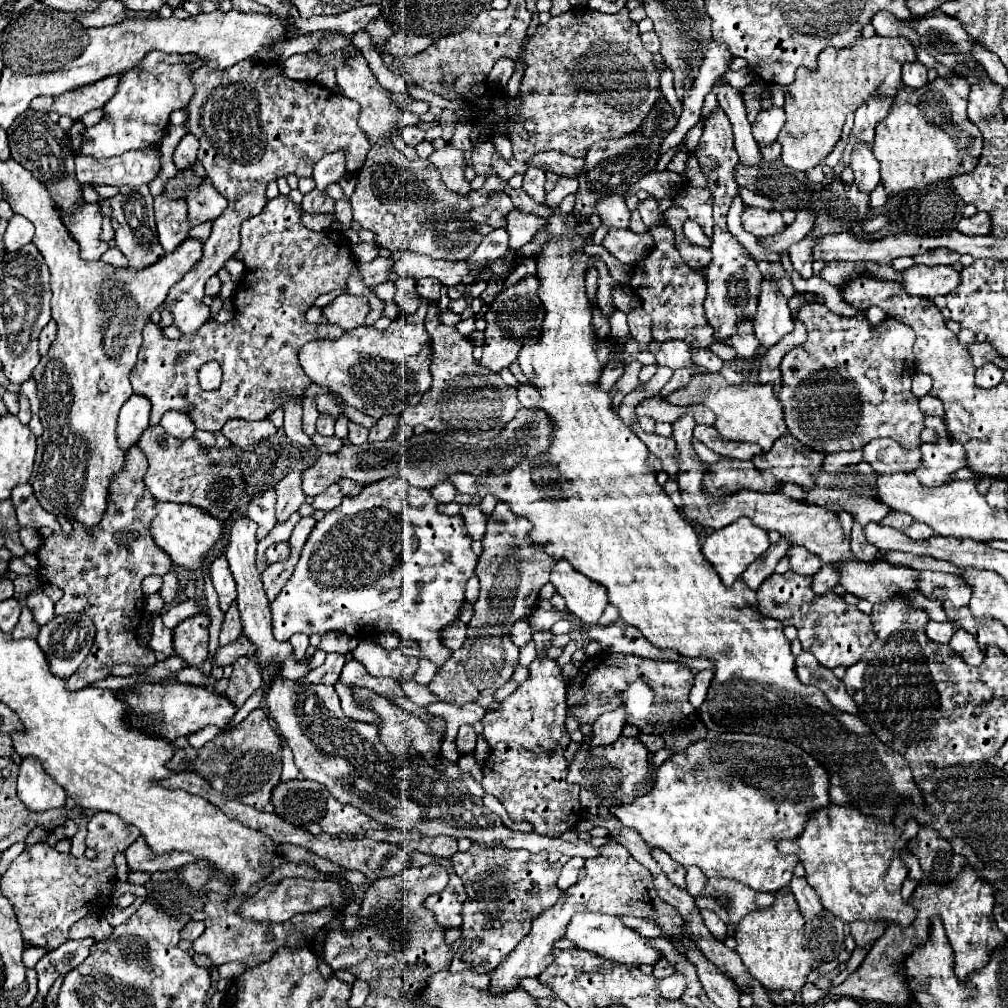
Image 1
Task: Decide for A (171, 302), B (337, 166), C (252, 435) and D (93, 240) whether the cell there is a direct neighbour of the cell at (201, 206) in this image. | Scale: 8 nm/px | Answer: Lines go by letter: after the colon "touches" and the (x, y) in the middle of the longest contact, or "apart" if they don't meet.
A: touches (220, 194)
B: apart
C: apart
D: apart

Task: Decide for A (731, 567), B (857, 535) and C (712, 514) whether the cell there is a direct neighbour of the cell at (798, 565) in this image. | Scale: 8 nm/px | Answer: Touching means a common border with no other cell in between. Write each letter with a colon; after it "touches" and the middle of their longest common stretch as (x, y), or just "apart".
A: apart
B: apart
C: touches (808, 551)

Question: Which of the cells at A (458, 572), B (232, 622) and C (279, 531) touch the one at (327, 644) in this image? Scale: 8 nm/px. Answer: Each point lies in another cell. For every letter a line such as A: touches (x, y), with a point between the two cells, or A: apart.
A: touches (341, 632)
B: apart
C: apart

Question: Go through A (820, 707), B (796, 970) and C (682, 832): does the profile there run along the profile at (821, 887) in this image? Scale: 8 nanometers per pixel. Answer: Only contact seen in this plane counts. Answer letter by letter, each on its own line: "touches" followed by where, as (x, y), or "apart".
A: touches (861, 812)
B: touches (836, 918)
C: touches (798, 836)

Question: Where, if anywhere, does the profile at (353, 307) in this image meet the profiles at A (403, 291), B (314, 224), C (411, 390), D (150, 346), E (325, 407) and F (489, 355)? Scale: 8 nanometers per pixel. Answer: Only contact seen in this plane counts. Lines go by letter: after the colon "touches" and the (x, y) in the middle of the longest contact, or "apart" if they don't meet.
A: apart
B: apart
C: touches (354, 328)
D: touches (335, 324)
E: apart
F: apart

